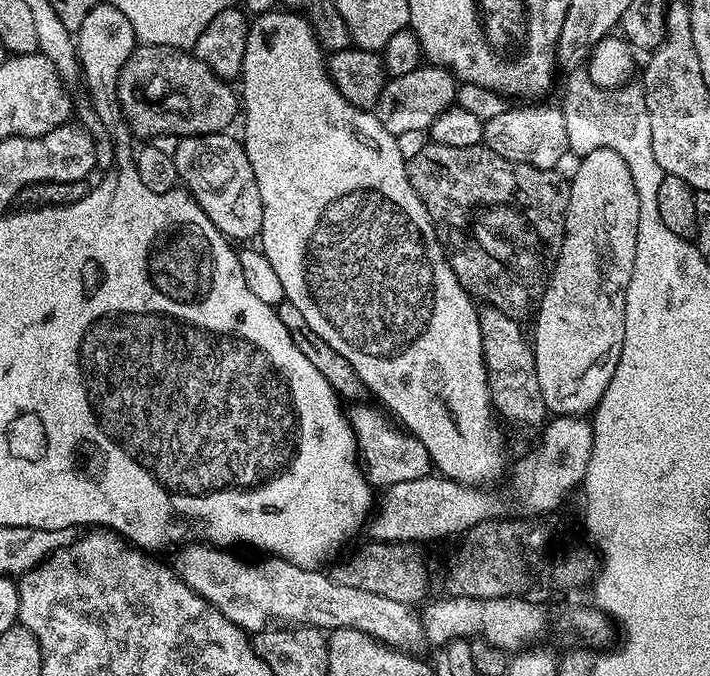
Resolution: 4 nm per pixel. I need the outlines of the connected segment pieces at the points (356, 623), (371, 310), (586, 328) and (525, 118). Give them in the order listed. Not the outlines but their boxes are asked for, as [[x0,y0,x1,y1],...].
[[174,542,425,654],[238,10,510,486],[530,148,638,417],[483,102,570,170]]

